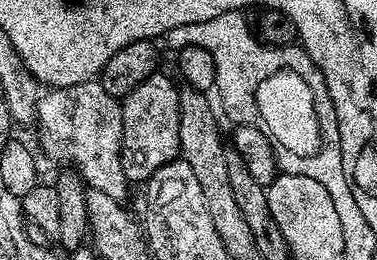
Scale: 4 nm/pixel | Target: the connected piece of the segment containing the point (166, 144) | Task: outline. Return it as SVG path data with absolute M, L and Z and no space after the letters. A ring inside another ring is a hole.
M157 73L146 77L142 85L137 85L130 94L123 96L120 104L122 109L122 173L126 173L129 184L147 184L162 165L178 158L180 153L180 142L178 141L178 117L180 116L180 87L172 84L172 79L163 73Z

